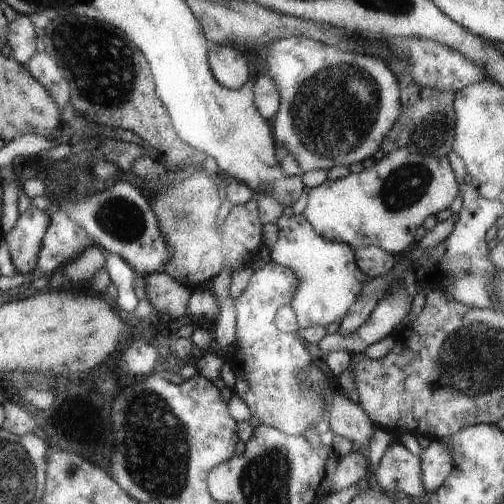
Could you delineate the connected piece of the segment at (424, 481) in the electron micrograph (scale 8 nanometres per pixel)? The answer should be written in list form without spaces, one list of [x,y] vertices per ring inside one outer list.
[[[431,440],[419,454],[420,483],[425,491],[435,491],[448,477],[452,458],[441,443]]]

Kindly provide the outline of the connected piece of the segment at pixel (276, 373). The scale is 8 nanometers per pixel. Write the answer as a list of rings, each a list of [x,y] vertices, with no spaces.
[[[267,261],[259,270],[253,271],[245,288],[237,291],[232,299],[235,313],[234,324],[234,350],[228,358],[232,365],[235,377],[232,392],[245,402],[250,412],[249,422],[255,425],[267,425],[289,436],[301,435],[307,425],[314,426],[324,417],[322,402],[318,397],[313,397],[298,384],[296,374],[307,363],[311,363],[306,344],[295,333],[282,333],[274,325],[274,314],[285,304],[292,301],[298,280],[295,273],[287,267]]]

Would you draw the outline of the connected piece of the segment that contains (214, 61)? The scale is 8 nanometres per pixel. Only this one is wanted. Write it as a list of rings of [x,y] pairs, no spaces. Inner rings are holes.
[[[211,44],[206,59],[213,78],[225,88],[242,87],[250,78],[245,56],[233,45]]]

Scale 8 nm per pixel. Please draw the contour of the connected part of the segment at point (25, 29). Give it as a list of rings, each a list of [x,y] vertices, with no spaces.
[[[17,14],[15,20],[8,22],[4,42],[11,48],[11,59],[23,65],[35,54],[35,39],[38,34],[38,30],[25,15]]]

